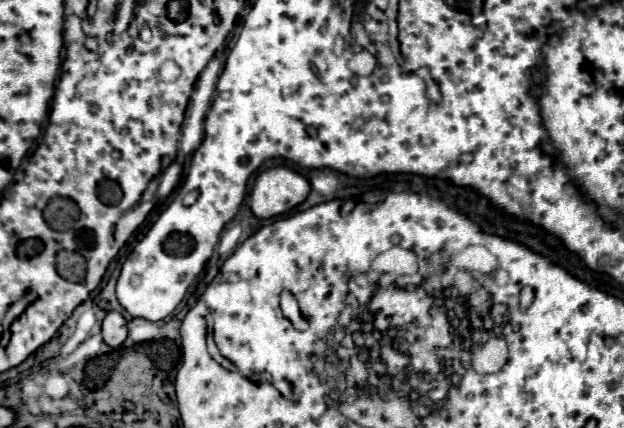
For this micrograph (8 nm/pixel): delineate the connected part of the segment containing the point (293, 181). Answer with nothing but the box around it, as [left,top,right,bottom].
[250,167,310,219]

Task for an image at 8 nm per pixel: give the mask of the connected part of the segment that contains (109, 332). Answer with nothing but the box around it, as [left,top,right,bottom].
[102,311,128,347]

